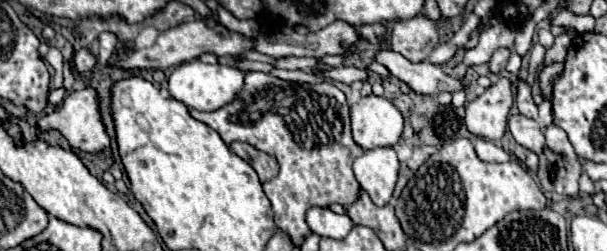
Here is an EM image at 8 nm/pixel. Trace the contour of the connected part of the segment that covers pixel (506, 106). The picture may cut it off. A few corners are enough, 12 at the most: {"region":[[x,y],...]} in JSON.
{"region":[[498,78],[466,104],[468,132],[500,140],[512,102],[512,82]]}

